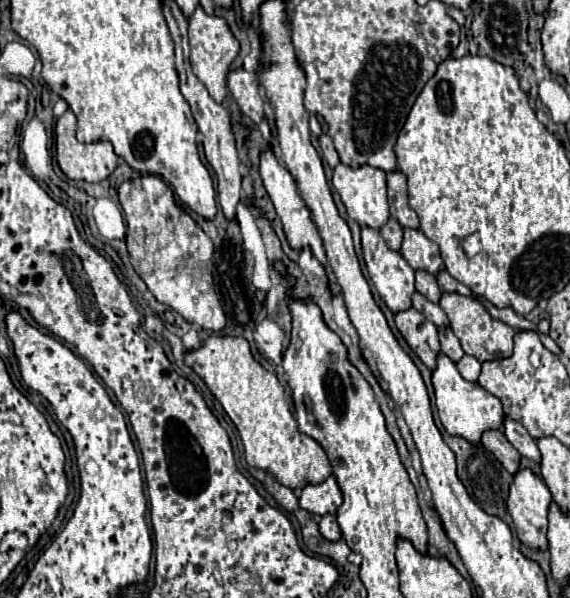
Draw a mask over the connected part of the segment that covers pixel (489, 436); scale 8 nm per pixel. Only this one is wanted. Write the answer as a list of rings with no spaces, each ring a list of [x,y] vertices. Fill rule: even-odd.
[[[487,429],[481,437],[483,447],[487,447],[501,463],[507,471],[515,473],[519,469],[519,453],[517,449],[507,441],[507,437],[503,435],[503,431],[499,429]]]

